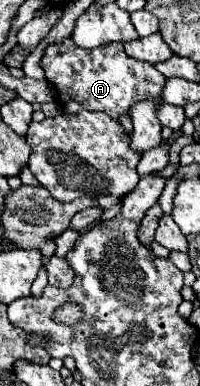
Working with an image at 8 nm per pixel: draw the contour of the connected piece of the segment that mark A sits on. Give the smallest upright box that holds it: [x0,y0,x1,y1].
[42,37,166,119]

